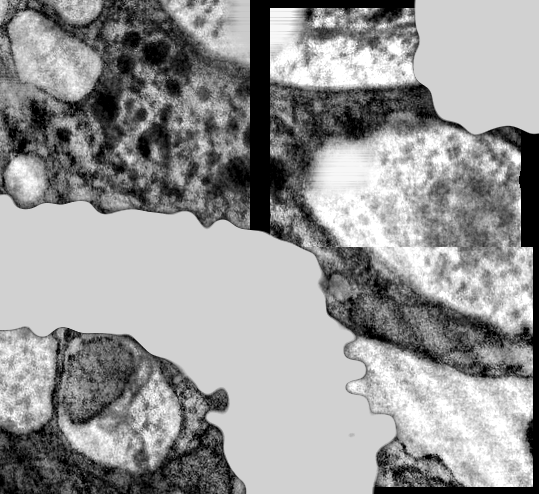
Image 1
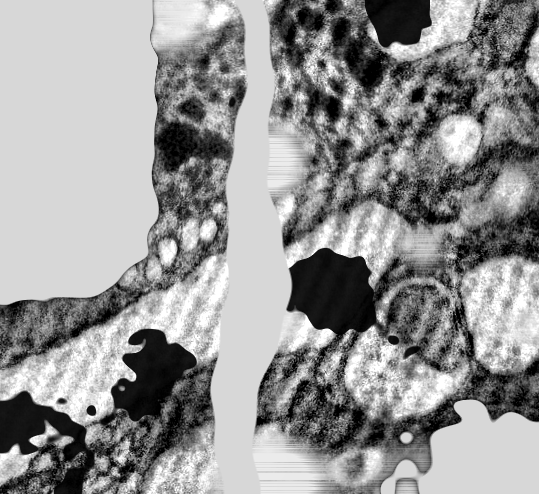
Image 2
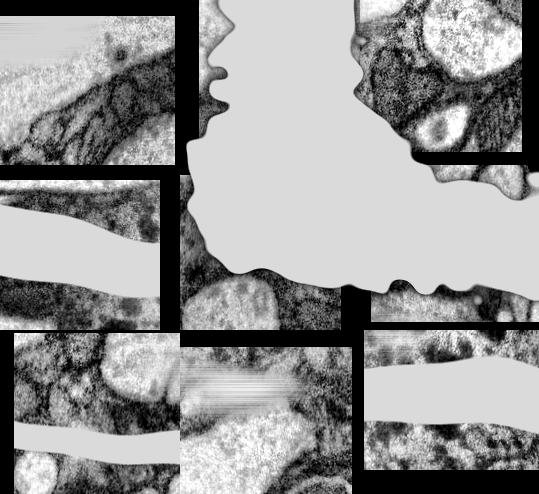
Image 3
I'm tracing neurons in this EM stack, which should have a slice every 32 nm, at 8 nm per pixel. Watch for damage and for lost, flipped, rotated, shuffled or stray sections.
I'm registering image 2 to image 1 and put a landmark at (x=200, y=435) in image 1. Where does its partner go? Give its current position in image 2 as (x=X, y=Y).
(x=322, y=389)

